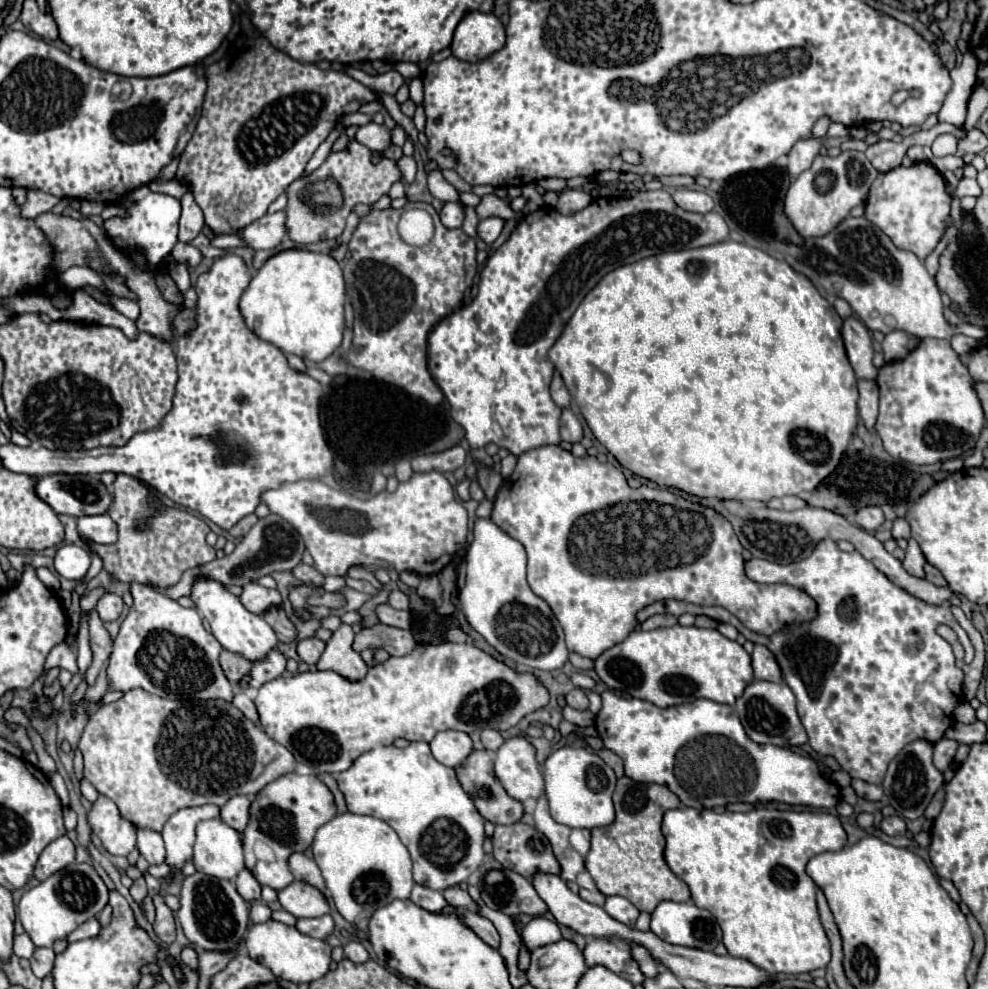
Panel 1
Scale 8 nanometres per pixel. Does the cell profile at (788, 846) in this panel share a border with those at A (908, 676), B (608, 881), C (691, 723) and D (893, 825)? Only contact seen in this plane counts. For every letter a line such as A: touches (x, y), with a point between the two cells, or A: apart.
A: apart
B: touches (663, 852)
C: touches (806, 808)
D: apart

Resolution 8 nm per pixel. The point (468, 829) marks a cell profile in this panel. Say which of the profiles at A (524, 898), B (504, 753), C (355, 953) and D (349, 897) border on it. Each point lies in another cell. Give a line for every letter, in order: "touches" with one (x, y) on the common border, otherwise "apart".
A: touches (480, 865)
B: apart
C: apart
D: touches (397, 836)

